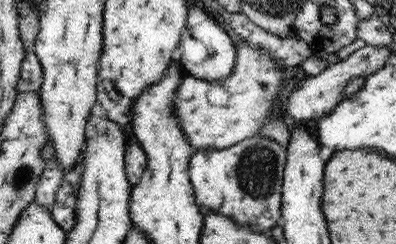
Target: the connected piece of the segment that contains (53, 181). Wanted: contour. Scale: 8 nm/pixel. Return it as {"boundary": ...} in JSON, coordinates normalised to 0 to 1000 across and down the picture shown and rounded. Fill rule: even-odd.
{"boundary":[[[131,586],[111,607],[111,652],[116,652],[116,701],[101,738],[93,824],[106,848],[129,857],[162,758],[167,693],[152,676],[146,635],[141,635],[141,602]]]}

